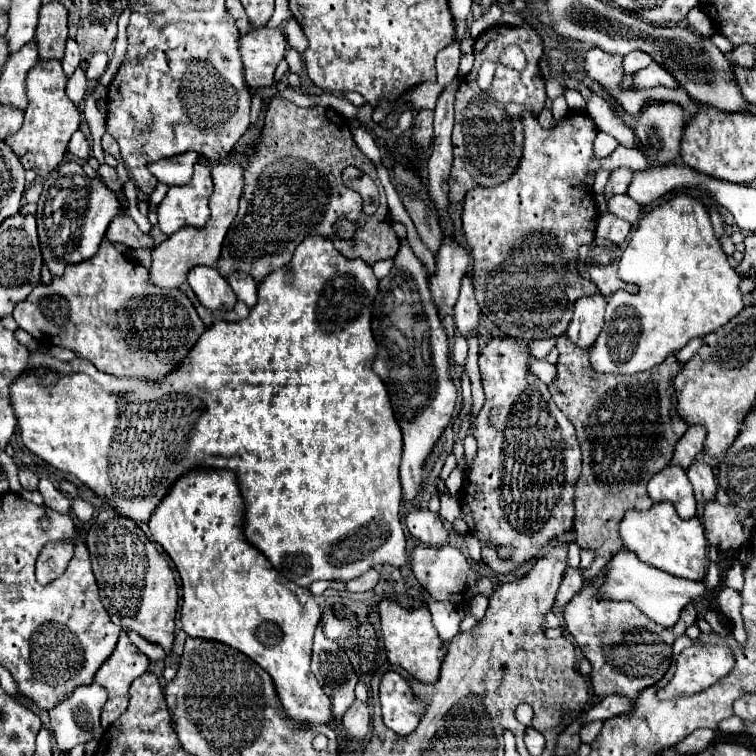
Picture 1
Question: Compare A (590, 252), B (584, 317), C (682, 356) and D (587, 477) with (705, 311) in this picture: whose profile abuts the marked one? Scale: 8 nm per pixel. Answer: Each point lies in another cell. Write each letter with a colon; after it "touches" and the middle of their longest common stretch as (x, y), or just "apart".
A: touches (624, 281)
B: touches (603, 323)
C: touches (688, 342)
D: touches (623, 374)

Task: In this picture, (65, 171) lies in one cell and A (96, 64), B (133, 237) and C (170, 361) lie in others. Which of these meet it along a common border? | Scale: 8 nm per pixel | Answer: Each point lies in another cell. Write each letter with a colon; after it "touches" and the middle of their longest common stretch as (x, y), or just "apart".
A: apart
B: touches (109, 225)
C: touches (79, 262)

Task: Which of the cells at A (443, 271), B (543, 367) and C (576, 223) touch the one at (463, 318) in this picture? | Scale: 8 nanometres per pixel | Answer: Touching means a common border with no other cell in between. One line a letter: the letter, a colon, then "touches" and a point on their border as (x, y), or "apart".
A: touches (458, 293)
B: apart
C: touches (474, 293)

